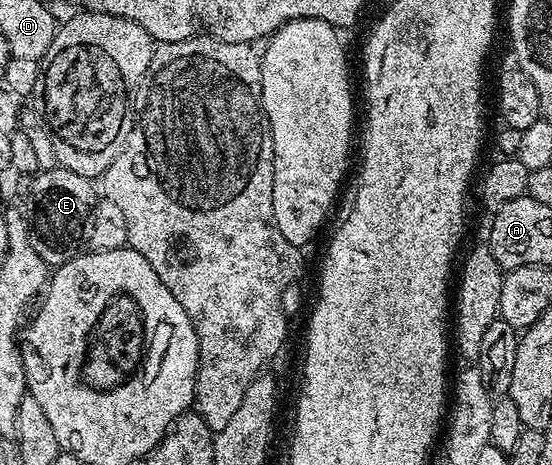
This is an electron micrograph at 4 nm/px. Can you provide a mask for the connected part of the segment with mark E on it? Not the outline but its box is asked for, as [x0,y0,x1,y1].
[28,166,98,266]

